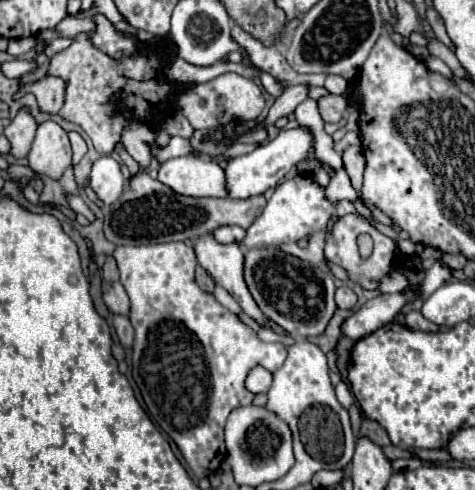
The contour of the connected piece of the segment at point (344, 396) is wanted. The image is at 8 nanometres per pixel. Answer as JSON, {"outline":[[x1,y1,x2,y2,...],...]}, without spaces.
{"outline":[[339,382,339,384,335,386,335,394,337,394,337,400,339,400,345,408,349,408,349,406,355,402,355,398,353,398,353,394,351,394,351,388,349,388,345,382]]}

